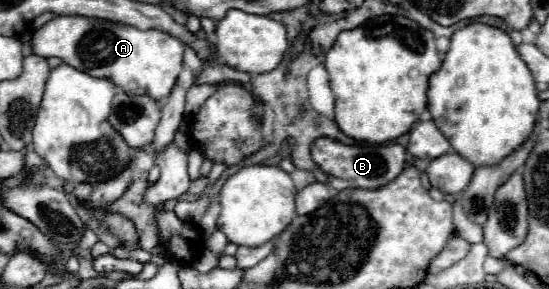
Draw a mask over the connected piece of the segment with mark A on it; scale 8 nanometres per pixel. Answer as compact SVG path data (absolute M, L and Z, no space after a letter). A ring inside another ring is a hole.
M57 16L33 32L33 54L57 56L65 64L93 76L107 78L129 96L163 100L177 84L183 68L183 42L161 30L139 30L135 26L83 16Z

